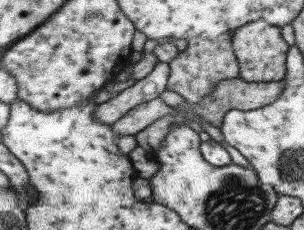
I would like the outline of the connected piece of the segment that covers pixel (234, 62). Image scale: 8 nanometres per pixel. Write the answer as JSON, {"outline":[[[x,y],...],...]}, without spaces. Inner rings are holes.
{"outline":[[[234,31],[214,40],[194,38],[188,41],[188,47],[181,52],[181,55],[172,62],[168,62],[172,72],[167,90],[178,93],[189,104],[198,104],[202,98],[209,96],[217,88],[219,82],[240,77],[241,66],[231,41],[232,38],[234,38]]]}

